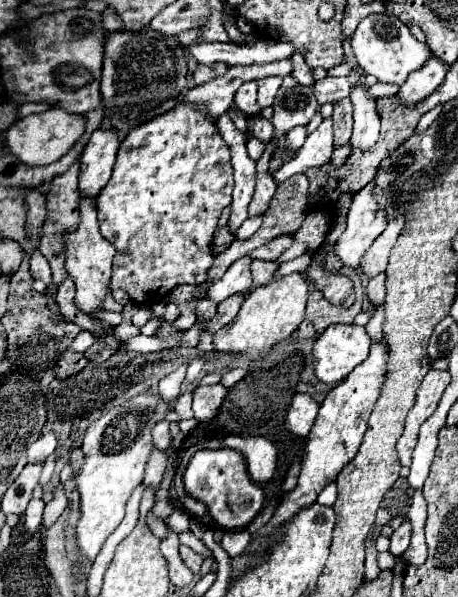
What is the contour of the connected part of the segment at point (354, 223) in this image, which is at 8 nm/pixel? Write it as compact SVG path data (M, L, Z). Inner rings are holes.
M375 181L367 183L359 193L355 193L347 213L347 229L333 247L335 255L339 255L347 267L357 267L363 253L387 227L387 213L383 213L383 209L377 205L373 187Z

